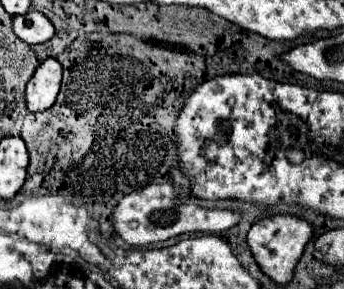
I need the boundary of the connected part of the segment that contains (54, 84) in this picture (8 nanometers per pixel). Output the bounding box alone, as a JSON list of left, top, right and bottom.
[25,59,63,111]

